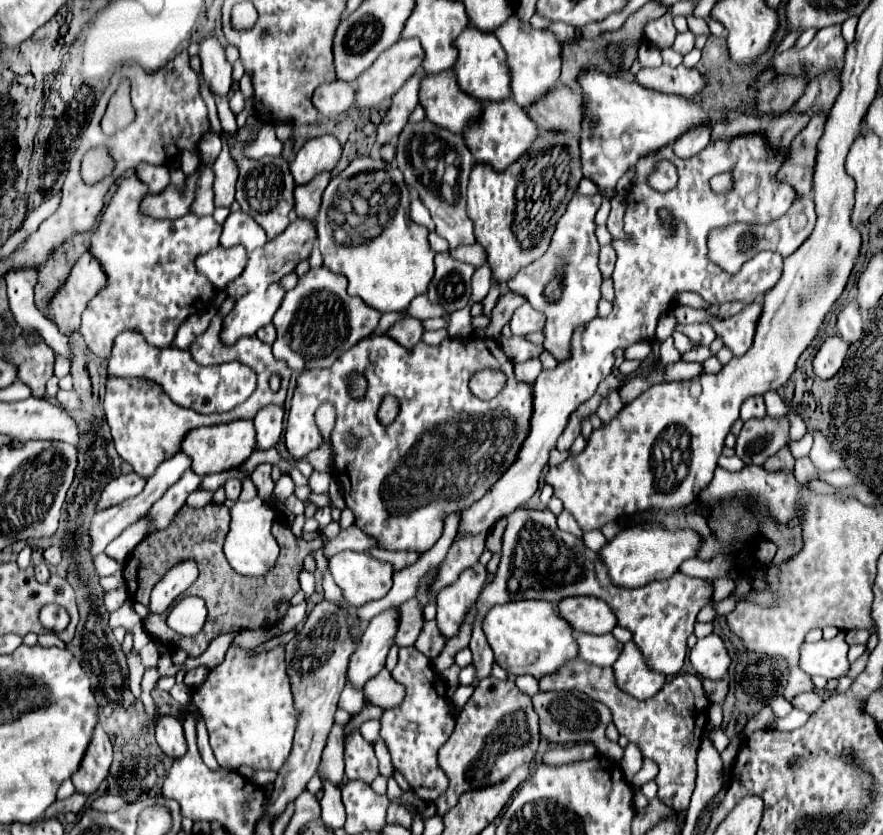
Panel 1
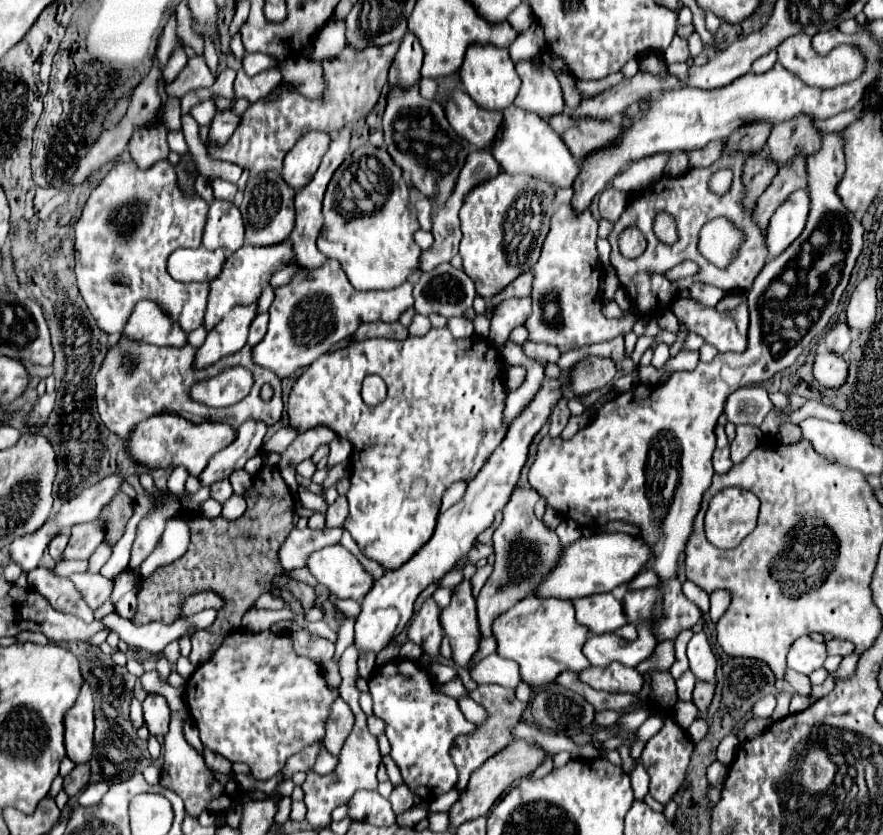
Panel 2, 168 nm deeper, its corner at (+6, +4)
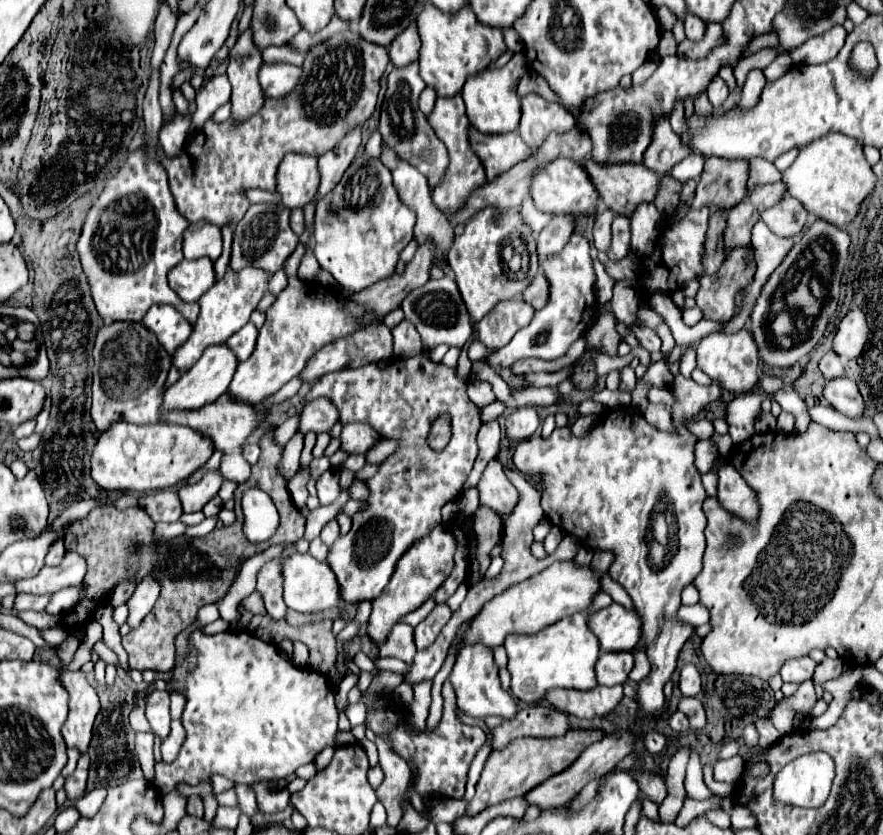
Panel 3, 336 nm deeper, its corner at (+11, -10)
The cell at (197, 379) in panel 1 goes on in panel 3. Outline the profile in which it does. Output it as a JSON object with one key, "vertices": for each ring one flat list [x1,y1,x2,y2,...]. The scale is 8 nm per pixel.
{"vertices":[[153,305,141,323,145,329,155,333,157,341,169,355,173,355,173,351,177,351,177,347,181,347,181,343,185,343,191,333,191,325,171,305]]}

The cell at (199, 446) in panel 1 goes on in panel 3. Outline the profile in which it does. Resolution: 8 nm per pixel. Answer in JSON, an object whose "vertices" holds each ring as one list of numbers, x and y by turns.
{"vertices":[[115,423,103,433,91,457,91,473,101,489,151,491,173,487,189,479,213,455,213,441,181,425]]}

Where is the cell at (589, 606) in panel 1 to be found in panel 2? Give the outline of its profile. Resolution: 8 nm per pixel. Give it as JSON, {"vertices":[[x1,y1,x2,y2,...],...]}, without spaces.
{"vertices":[[612,593,582,597,572,603,576,607,578,623,586,625,594,635,614,633,618,627,628,623,622,601,618,601]]}

